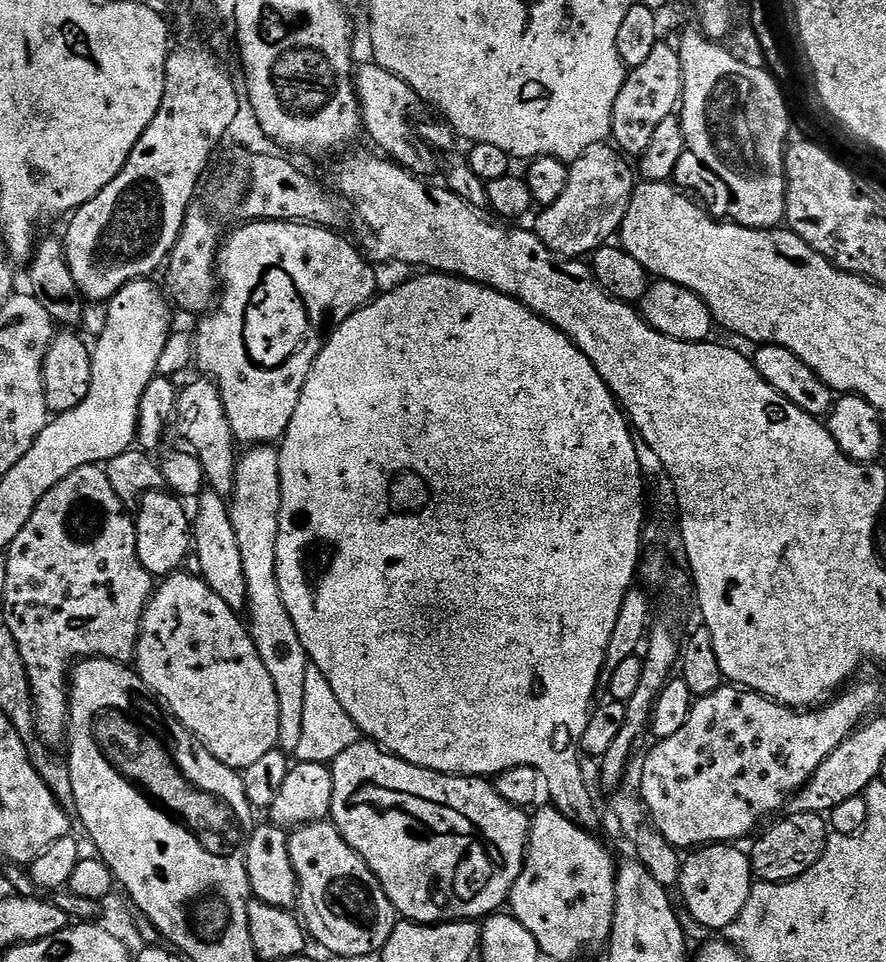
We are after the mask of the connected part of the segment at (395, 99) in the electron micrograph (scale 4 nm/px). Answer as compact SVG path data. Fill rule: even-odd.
M367 62L355 69L356 97L360 103L360 122L363 131L377 144L379 151L385 157L391 158L407 172L421 178L431 177L432 171L437 171L438 156L432 147L420 137L417 125L412 125L408 117L408 107L417 103L418 97L412 88L402 82L390 70L375 62Z

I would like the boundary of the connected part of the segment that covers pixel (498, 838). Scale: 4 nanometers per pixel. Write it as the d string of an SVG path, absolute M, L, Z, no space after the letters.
M359 742L350 746L334 760L330 767L334 778L334 798L332 799L331 823L346 838L348 845L353 848L370 866L370 870L378 878L382 890L386 890L386 898L396 908L397 913L405 921L414 924L442 924L454 920L479 921L501 911L500 907L508 904L508 895L512 892L514 882L518 882L518 874L524 869L524 855L528 853L528 830L530 816L527 811L502 798L498 790L487 779L470 776L454 776L447 772L432 772L428 768L419 768L405 760L399 760L391 752L385 752L375 742Z

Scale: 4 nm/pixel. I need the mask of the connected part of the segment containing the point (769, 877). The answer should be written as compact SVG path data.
M792 812L785 820L778 821L769 832L763 832L755 837L756 845L750 848L752 875L757 881L780 884L796 879L806 874L830 848L829 821L818 812Z

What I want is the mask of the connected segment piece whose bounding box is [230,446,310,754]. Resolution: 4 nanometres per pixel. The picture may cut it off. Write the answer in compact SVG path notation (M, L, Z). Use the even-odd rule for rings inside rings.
M252 446L245 452L248 453L245 456L243 453L236 465L236 491L230 497L230 511L234 534L238 534L238 546L242 549L242 570L246 570L246 616L250 621L252 640L266 670L270 670L270 678L274 678L274 690L278 694L278 748L287 754L294 754L298 750L298 742L301 741L305 675L310 661L308 652L302 646L302 638L298 638L298 630L286 610L286 602L282 602L276 577L280 521L280 453L272 446Z

